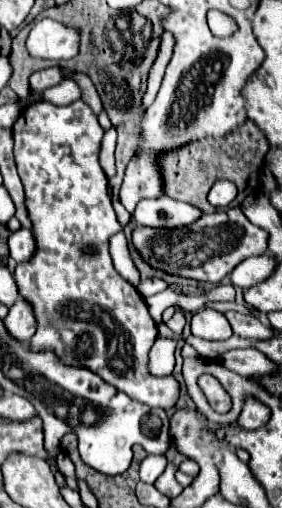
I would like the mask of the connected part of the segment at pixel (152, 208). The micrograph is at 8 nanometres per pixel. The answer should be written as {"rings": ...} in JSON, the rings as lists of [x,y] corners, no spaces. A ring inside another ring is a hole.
{"rings":[[[162,196],[154,200],[140,200],[132,216],[140,226],[182,228],[184,224],[198,220],[202,214],[192,214],[192,204]]]}

